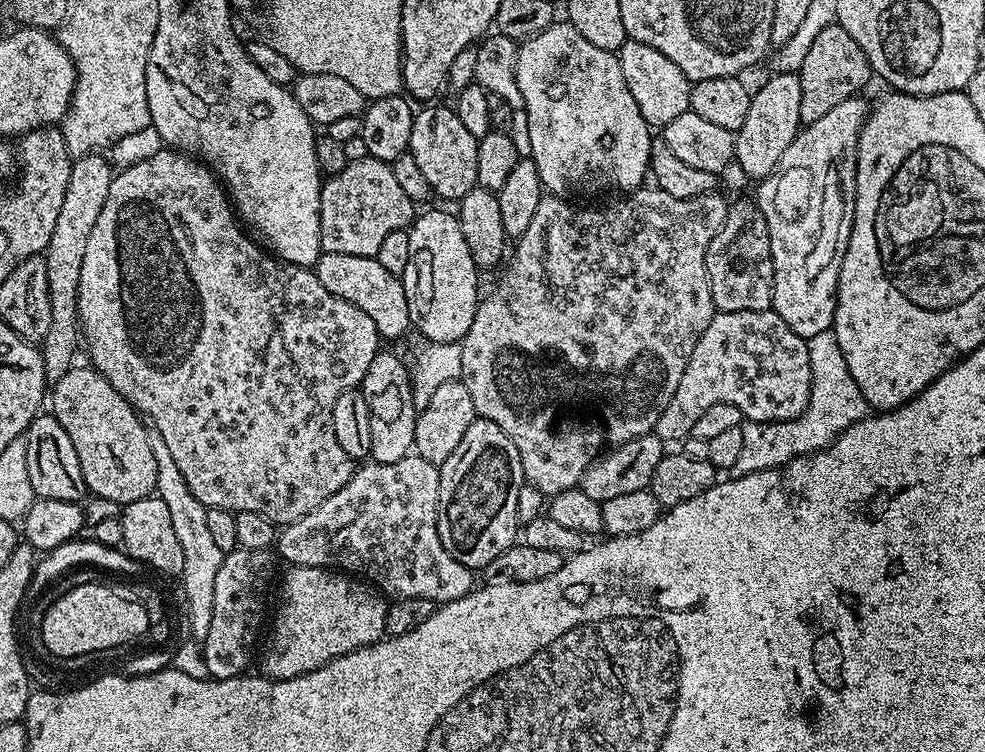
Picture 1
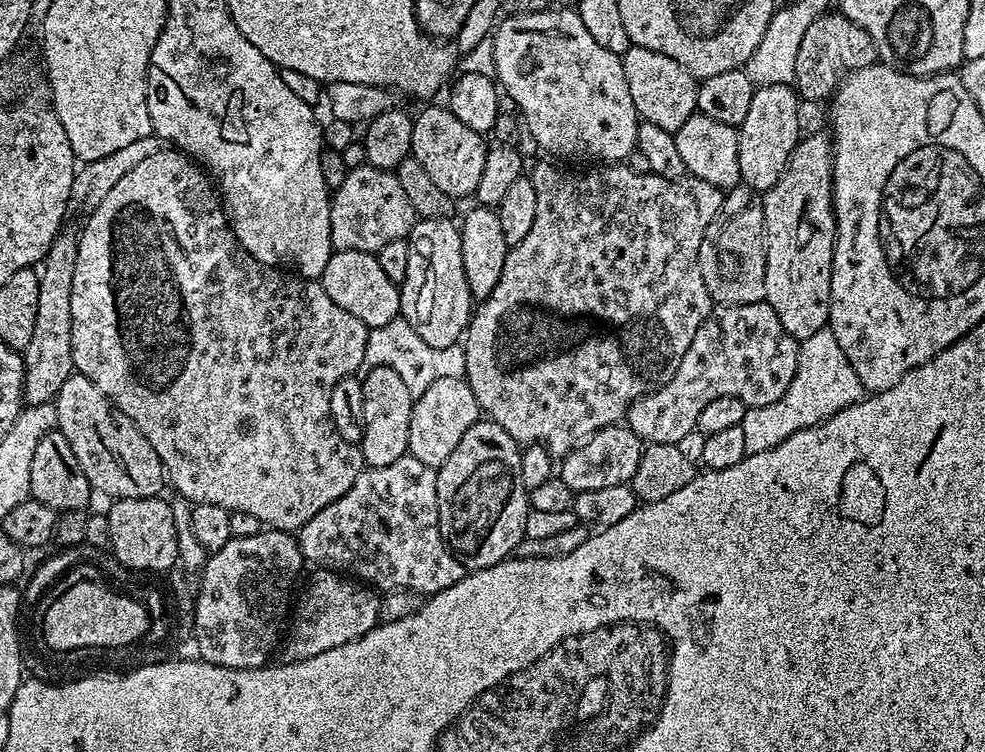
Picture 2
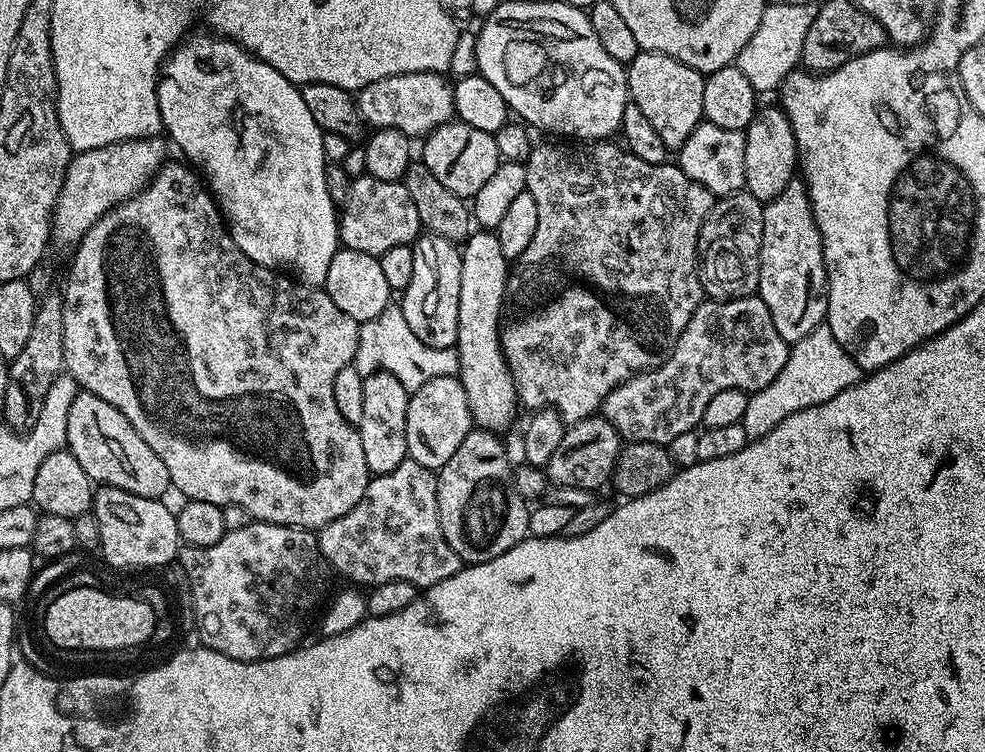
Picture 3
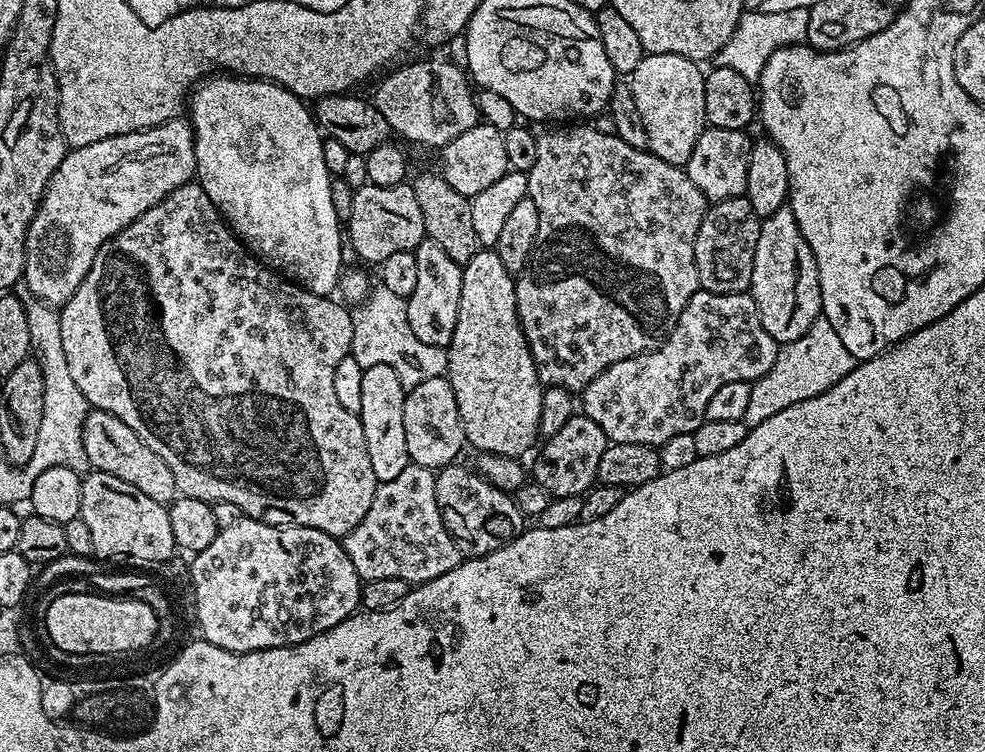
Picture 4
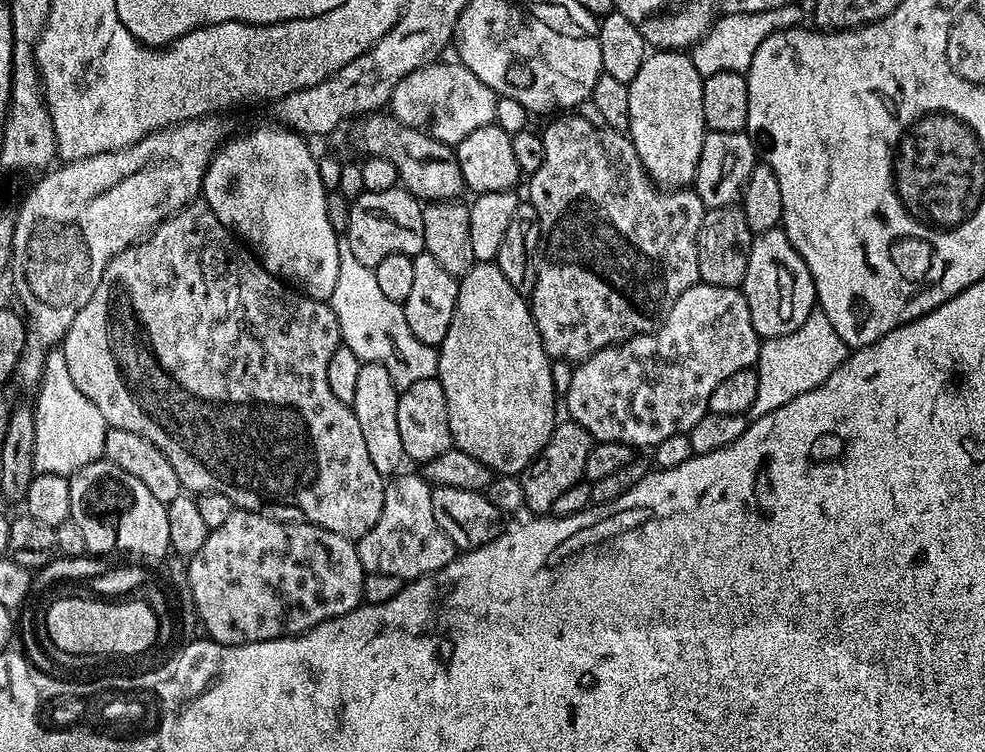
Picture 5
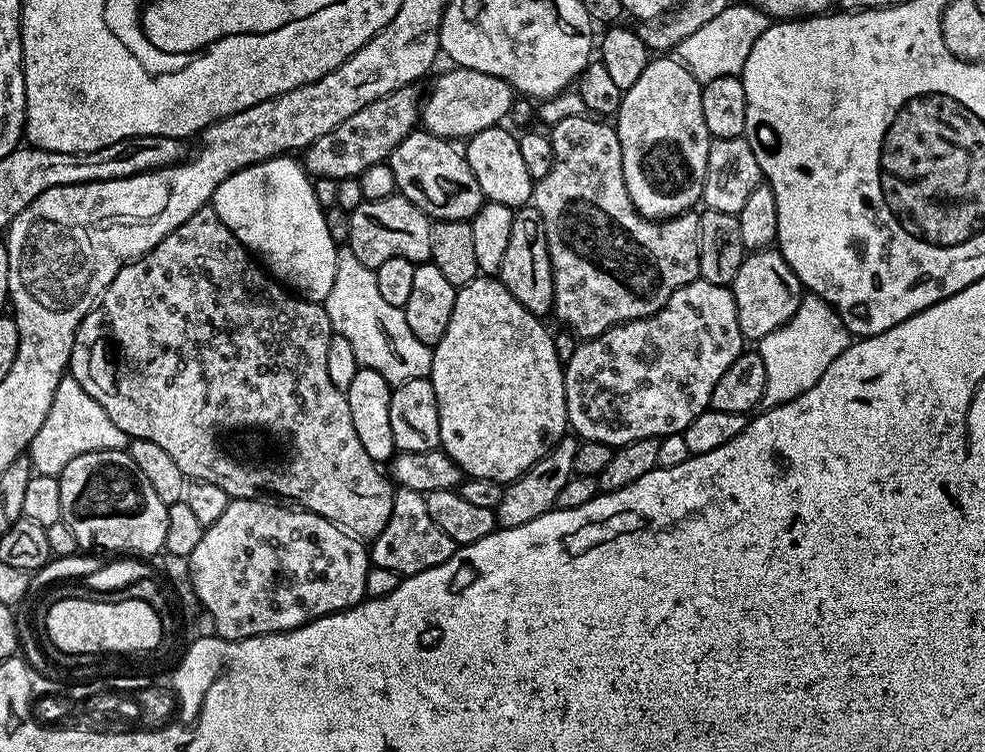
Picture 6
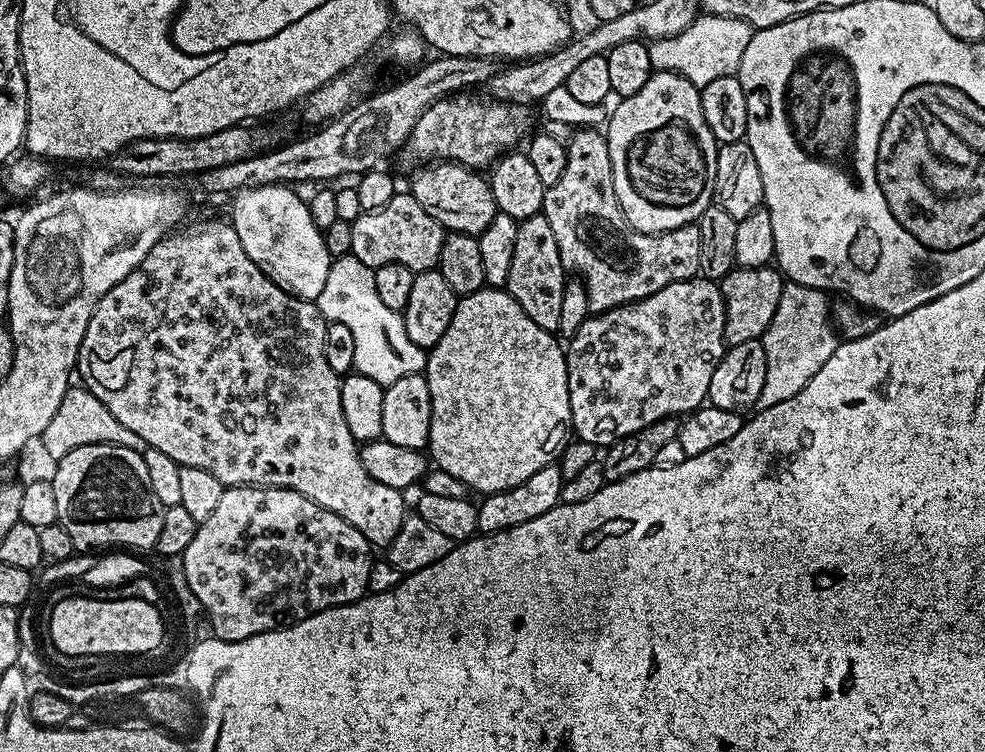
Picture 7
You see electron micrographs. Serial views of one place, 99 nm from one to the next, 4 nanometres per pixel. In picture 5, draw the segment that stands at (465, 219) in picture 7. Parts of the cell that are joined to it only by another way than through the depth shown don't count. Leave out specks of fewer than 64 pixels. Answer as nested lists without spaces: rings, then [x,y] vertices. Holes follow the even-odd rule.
[[[365,114],[352,126],[356,142],[364,151],[363,155],[381,156],[394,162],[400,175],[400,184],[421,201],[454,200],[461,195],[459,192],[465,191],[462,170],[456,161],[453,145],[427,136],[417,128],[399,124],[391,114]]]

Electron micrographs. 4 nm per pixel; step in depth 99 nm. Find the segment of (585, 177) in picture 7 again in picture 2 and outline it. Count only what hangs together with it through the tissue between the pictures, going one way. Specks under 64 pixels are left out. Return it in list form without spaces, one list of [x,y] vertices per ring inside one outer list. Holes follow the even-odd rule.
[[[624,162],[588,166],[585,172],[567,172],[556,165],[559,163],[548,163],[552,164],[536,164],[530,168],[534,199],[538,202],[534,210],[534,226],[530,226],[530,234],[526,234],[522,242],[509,247],[498,286],[494,286],[486,299],[479,301],[468,322],[468,331],[462,337],[466,354],[463,377],[468,381],[470,390],[474,390],[481,413],[502,426],[502,430],[506,430],[506,434],[510,434],[517,444],[540,444],[553,458],[562,458],[598,430],[621,423],[634,401],[674,378],[674,370],[678,370],[682,354],[690,350],[690,342],[694,342],[698,326],[702,326],[714,307],[712,295],[706,290],[706,282],[702,282],[702,271],[699,270],[699,246],[702,245],[708,224],[723,204],[725,193],[691,174],[685,174],[678,180],[667,180],[647,170],[635,172],[627,168],[629,165]]]

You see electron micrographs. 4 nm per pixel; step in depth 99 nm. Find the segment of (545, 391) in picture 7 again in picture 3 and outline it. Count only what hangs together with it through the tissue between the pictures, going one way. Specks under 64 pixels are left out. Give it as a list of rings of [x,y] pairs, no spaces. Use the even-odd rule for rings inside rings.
[[[476,230],[463,241],[458,290],[458,338],[454,345],[460,355],[458,378],[466,390],[466,402],[470,402],[475,427],[487,428],[497,434],[511,426],[518,409],[513,378],[500,345],[504,291],[509,271],[510,262],[502,254],[502,246],[498,246],[495,231]]]

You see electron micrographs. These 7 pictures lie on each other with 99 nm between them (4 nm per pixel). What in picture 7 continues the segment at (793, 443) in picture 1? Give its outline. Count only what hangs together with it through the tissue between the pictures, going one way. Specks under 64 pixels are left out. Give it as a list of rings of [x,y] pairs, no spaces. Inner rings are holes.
[[[785,283],[782,298],[778,298],[778,310],[774,310],[774,318],[764,331],[762,343],[766,350],[766,383],[762,386],[762,394],[758,394],[757,409],[778,406],[778,402],[794,398],[794,394],[826,366],[830,354],[834,354],[838,333],[832,327],[829,293],[822,288]]]

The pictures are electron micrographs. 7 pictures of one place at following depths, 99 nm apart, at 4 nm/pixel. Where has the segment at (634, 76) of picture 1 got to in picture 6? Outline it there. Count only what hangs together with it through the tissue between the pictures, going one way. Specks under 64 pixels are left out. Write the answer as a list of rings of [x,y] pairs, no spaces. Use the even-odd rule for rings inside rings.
[[[652,58],[646,70],[642,70],[638,82],[623,89],[620,108],[614,117],[618,142],[622,146],[622,174],[626,178],[630,202],[649,220],[669,220],[672,216],[693,211],[701,203],[708,155],[713,141],[702,114],[701,87],[701,81],[693,78],[690,70],[679,59]]]

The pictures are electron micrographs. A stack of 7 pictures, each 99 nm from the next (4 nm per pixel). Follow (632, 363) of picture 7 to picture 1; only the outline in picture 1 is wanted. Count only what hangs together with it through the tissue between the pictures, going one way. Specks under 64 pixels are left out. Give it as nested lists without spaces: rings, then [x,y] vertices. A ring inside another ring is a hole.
[[[754,310],[717,312],[716,315],[712,317],[710,326],[706,326],[706,330],[702,330],[702,338],[698,338],[698,342],[694,346],[694,354],[690,354],[690,362],[682,374],[682,382],[678,382],[678,390],[674,390],[674,398],[670,398],[666,410],[662,410],[662,414],[658,418],[654,432],[655,435],[659,436],[660,439],[665,442],[671,442],[671,440],[675,440],[675,442],[684,441],[692,435],[694,422],[698,422],[698,418],[702,418],[702,413],[706,410],[710,410],[710,406],[714,406],[715,404],[738,406],[740,415],[744,420],[753,420],[754,422],[762,422],[763,424],[782,422],[783,420],[793,420],[794,418],[798,418],[798,414],[802,414],[806,410],[806,406],[810,402],[811,385],[812,359],[810,358],[807,339],[798,334],[794,334],[794,330],[790,330],[790,326],[786,326],[786,322],[782,322],[782,318],[777,312],[771,310],[767,312],[755,312]]]

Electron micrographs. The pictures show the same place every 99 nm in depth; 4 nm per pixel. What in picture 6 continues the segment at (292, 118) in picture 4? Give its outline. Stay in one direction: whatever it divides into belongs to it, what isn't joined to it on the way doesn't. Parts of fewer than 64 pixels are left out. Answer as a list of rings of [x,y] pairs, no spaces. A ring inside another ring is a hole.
[[[295,155],[275,156],[230,174],[230,178],[226,178],[226,182],[214,190],[210,207],[218,214],[218,218],[222,218],[234,238],[238,238],[241,246],[247,248],[267,269],[273,280],[305,300],[322,302],[328,297],[330,286],[334,286],[338,245],[334,238],[330,238],[330,230],[326,230],[326,210],[314,194],[313,177],[304,171],[303,163]]]

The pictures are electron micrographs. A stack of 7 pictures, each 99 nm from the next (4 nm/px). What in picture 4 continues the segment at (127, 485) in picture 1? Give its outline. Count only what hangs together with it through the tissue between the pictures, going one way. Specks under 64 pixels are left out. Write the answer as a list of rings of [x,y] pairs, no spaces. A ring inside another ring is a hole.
[[[89,411],[82,426],[82,446],[85,461],[92,464],[95,471],[114,474],[114,478],[130,482],[130,486],[142,490],[146,498],[154,498],[159,504],[167,506],[176,499],[178,493],[170,466],[166,466],[166,462],[162,462],[162,458],[158,458],[158,454],[154,454],[154,450],[150,450],[150,446],[122,422],[122,418],[114,418],[109,412]]]

